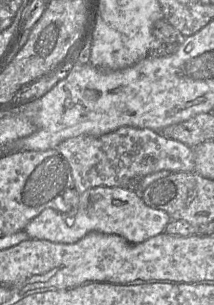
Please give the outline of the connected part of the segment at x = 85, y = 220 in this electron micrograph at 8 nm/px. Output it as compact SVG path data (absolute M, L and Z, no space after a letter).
M99 186L81 193L72 212L60 213L53 209L42 211L27 224L24 232L29 240L53 243L74 243L89 233L98 232L118 235L131 244L138 244L163 233L170 221L165 211L146 205L133 188Z

